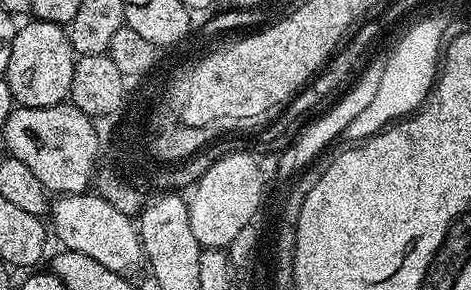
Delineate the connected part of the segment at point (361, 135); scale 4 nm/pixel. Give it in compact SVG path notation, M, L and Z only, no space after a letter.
M425 17L421 18L391 49L376 98L348 124L343 133L347 142L363 142L379 134L389 123L405 118L423 107L424 100L432 94L438 68L442 63L442 45L439 42L441 27L444 27L442 22L429 22Z

